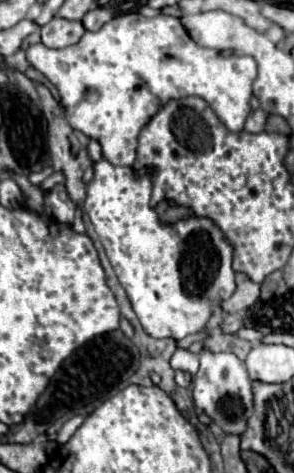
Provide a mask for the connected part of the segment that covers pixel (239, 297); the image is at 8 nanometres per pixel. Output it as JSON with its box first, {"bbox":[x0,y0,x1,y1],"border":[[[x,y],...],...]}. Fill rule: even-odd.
{"bbox":[221,273,261,313],"border":[[[237,273],[237,291],[221,303],[225,313],[241,313],[245,309],[249,309],[261,293],[261,285],[253,283],[245,273]]]}

